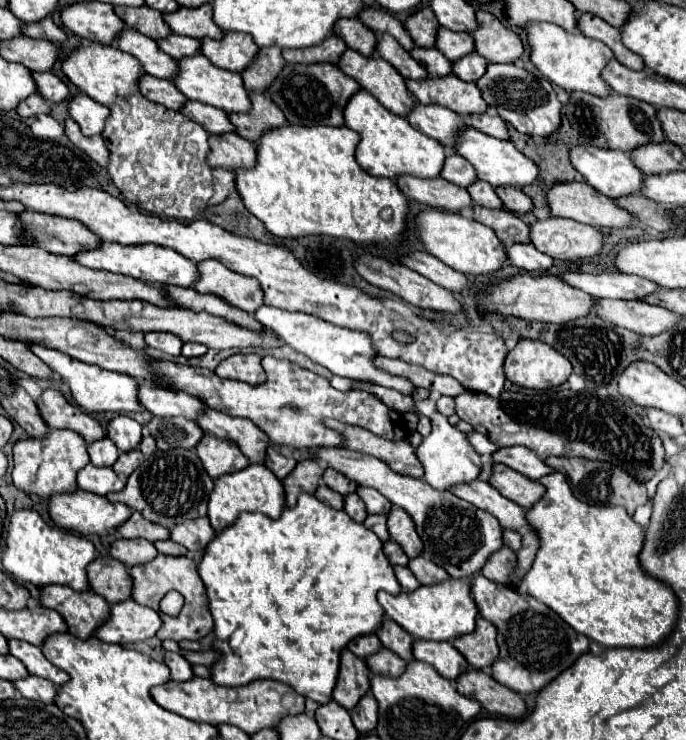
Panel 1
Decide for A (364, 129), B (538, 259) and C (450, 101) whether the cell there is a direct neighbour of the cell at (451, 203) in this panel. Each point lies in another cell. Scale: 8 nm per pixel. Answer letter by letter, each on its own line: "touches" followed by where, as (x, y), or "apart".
A: touches (417, 176)
B: apart
C: apart

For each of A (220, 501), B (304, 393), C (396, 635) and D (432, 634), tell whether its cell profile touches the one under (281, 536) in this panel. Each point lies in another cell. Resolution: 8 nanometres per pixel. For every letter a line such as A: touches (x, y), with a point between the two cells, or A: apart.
A: touches (253, 512)
B: apart
C: touches (380, 625)
D: touches (386, 592)

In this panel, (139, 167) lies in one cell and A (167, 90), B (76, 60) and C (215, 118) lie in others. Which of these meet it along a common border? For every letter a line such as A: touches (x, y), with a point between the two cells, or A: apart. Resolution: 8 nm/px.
A: touches (158, 102)
B: touches (124, 97)
C: touches (195, 121)

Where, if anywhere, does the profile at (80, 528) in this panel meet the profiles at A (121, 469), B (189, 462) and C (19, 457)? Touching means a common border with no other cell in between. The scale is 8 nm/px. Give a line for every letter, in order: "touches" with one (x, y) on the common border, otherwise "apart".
A: apart
B: touches (119, 502)
C: touches (62, 493)

